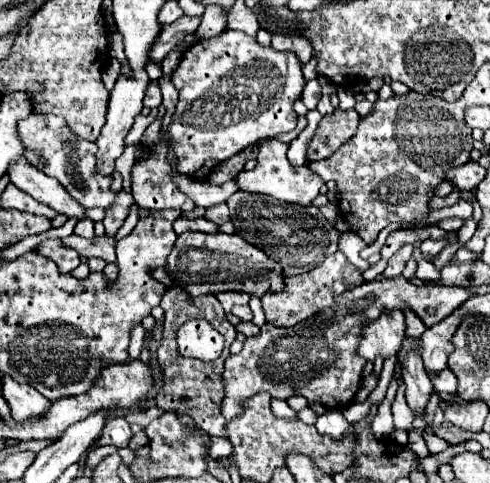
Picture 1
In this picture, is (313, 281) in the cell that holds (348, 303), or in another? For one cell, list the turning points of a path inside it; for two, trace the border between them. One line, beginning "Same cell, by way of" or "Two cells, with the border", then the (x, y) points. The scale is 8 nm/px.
Two cells, with the border (286, 329), (312, 318), (312, 315), (315, 315), (318, 311), (332, 306), (335, 303), (335, 298), (339, 298), (346, 291), (359, 287), (365, 282)

